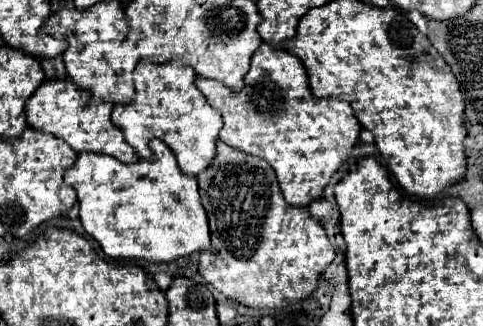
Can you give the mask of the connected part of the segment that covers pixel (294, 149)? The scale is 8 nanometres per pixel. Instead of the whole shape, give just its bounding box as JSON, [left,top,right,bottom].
[196,45,362,207]

